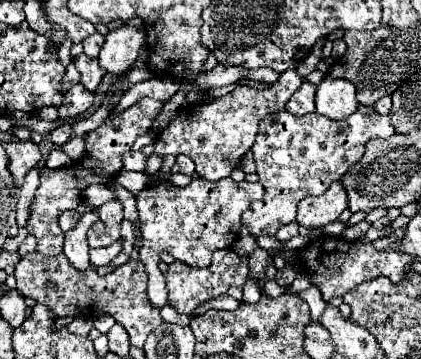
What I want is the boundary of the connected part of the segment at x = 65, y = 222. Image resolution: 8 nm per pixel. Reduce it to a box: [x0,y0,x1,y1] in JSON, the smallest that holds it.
[59,210,81,232]

